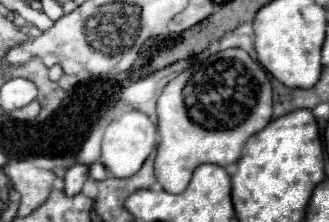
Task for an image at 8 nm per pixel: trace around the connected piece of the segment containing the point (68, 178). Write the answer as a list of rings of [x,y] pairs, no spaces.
[[[73,164],[73,166],[65,172],[65,194],[67,194],[67,196],[79,194],[87,178],[89,178],[89,168],[87,168],[85,164]]]

